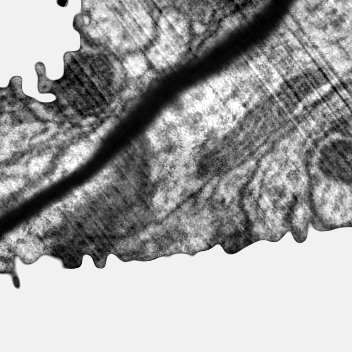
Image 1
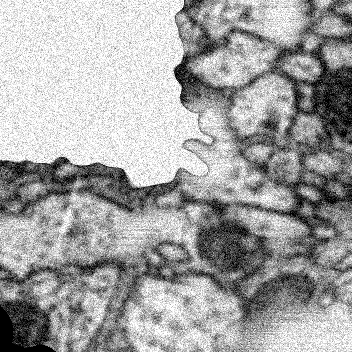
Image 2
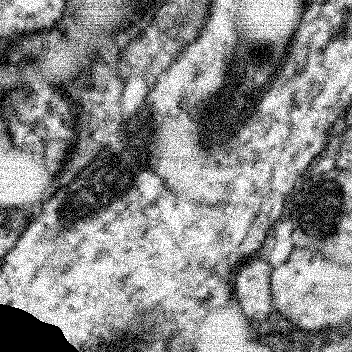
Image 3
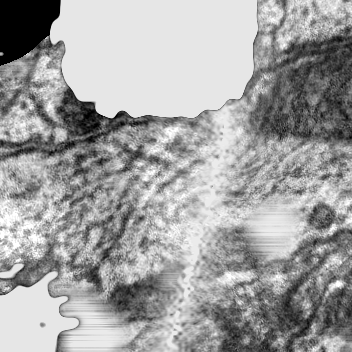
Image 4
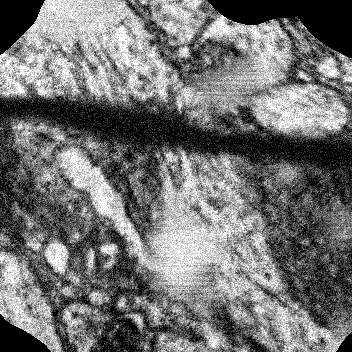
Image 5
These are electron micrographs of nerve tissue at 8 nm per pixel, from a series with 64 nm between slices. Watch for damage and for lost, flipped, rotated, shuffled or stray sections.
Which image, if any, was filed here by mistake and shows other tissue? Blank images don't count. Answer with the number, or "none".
2

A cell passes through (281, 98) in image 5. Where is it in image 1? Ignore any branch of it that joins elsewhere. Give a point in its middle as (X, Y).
(113, 13)

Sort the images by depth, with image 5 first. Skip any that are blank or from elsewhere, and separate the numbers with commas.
5, 4, 3, 1

